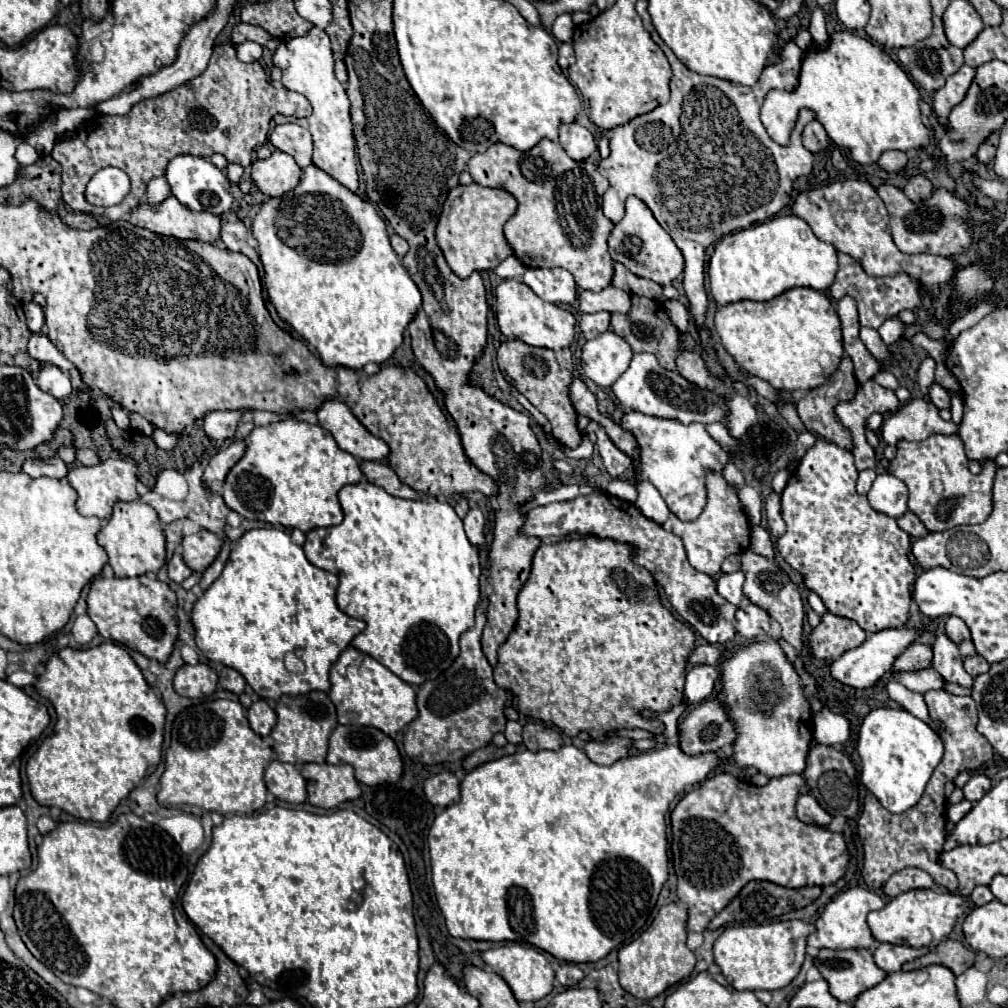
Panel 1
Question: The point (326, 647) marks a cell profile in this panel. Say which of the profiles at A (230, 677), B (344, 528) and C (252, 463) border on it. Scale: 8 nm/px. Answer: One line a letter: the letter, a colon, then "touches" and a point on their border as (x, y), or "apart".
A: touches (236, 671)
B: touches (335, 593)
C: touches (281, 527)

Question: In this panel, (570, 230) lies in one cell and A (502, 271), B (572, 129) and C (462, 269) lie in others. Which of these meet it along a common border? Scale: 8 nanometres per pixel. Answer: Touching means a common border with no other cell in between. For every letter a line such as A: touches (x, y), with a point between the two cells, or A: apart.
A: touches (520, 260)
B: touches (568, 154)
C: touches (511, 217)

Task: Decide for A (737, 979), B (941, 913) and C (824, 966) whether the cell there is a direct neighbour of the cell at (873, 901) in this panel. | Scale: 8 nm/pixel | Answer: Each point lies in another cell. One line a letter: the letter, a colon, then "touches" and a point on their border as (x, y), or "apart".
A: touches (812, 932)
B: touches (868, 924)
C: touches (846, 948)

